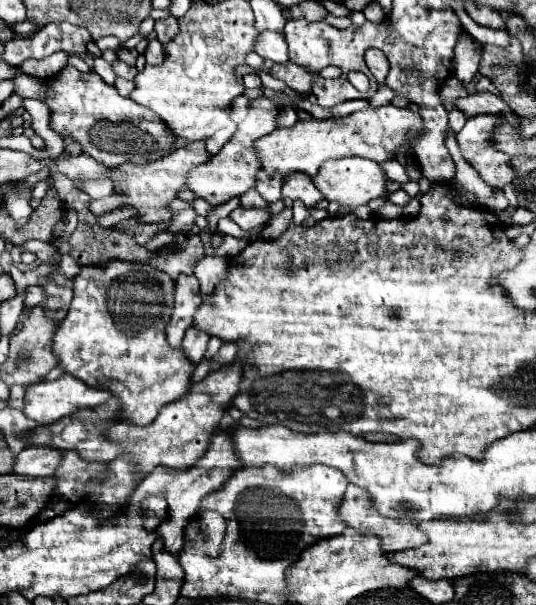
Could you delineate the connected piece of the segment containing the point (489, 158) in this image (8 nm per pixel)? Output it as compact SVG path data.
M480 114L468 118L466 126L456 134L462 156L478 170L482 180L492 188L502 188L514 180L510 156L496 150L492 134L504 124L504 116Z

